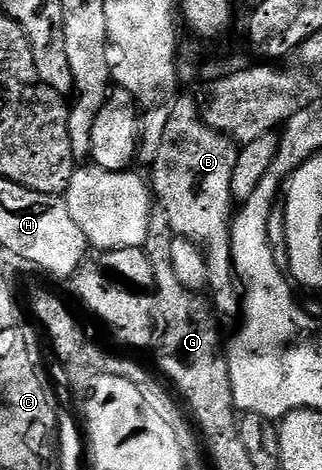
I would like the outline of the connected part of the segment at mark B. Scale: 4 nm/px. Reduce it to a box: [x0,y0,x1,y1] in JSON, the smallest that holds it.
[150,96,242,317]

